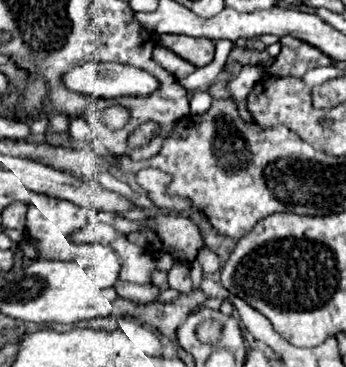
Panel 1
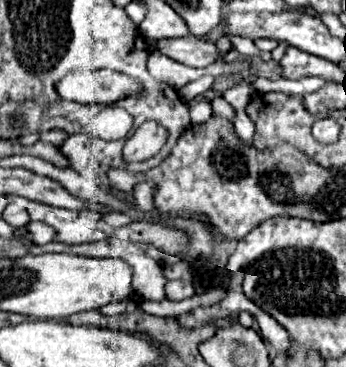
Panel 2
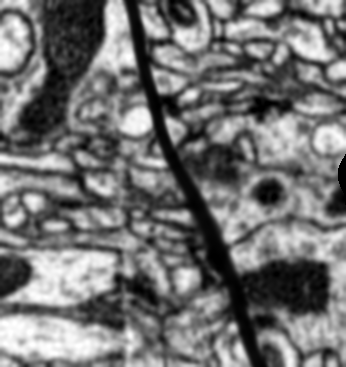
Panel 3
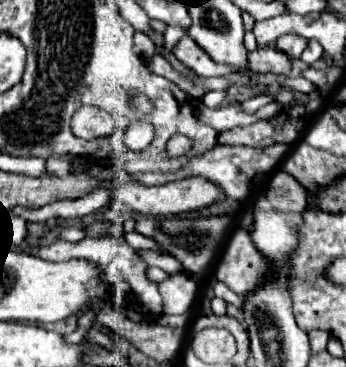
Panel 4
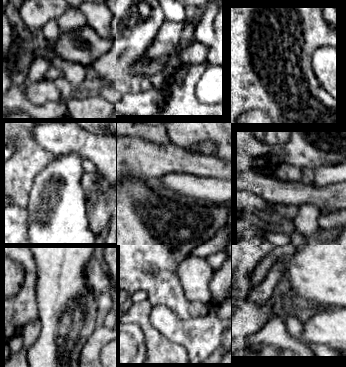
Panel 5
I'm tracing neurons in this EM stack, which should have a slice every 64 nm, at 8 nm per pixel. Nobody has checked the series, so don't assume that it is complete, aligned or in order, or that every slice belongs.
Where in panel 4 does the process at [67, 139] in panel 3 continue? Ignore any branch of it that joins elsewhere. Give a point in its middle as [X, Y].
[57, 166]

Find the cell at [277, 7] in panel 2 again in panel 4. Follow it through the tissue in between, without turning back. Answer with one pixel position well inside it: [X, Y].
[305, 3]

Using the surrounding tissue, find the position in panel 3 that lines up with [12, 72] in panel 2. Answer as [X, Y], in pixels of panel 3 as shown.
[42, 68]

